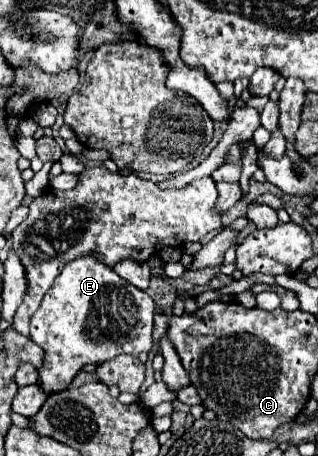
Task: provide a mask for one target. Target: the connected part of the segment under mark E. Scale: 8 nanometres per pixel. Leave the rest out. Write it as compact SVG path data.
M96 258L68 262L30 318L28 338L44 350L44 362L38 368L40 390L46 394L66 390L86 364L102 364L120 354L150 352L152 316L152 298L130 286L112 268L102 266Z

